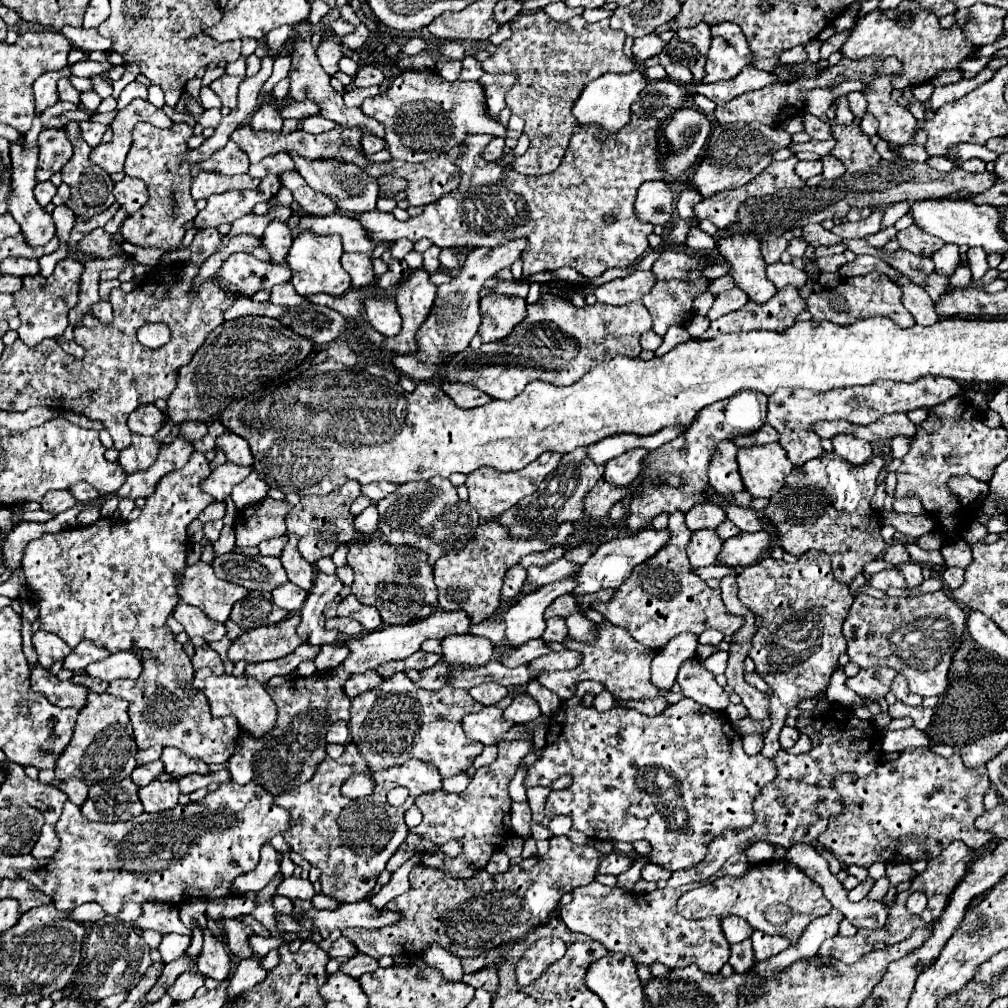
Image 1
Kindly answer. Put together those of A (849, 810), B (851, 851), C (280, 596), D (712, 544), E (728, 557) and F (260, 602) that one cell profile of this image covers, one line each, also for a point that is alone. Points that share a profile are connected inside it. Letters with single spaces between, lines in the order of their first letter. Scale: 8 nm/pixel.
A B
C
D
E
F

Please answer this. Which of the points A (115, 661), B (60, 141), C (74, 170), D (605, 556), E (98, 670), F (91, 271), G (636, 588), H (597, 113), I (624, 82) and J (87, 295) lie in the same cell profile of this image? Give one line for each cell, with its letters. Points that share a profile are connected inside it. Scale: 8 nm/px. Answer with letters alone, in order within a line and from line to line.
A E
B
C
D
F J
G
H I

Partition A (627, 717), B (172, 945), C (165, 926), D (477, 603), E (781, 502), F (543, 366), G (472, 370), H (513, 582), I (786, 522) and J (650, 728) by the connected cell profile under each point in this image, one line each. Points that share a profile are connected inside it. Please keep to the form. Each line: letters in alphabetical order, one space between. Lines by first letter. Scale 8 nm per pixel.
A J
B
C
D
E I
F G
H

